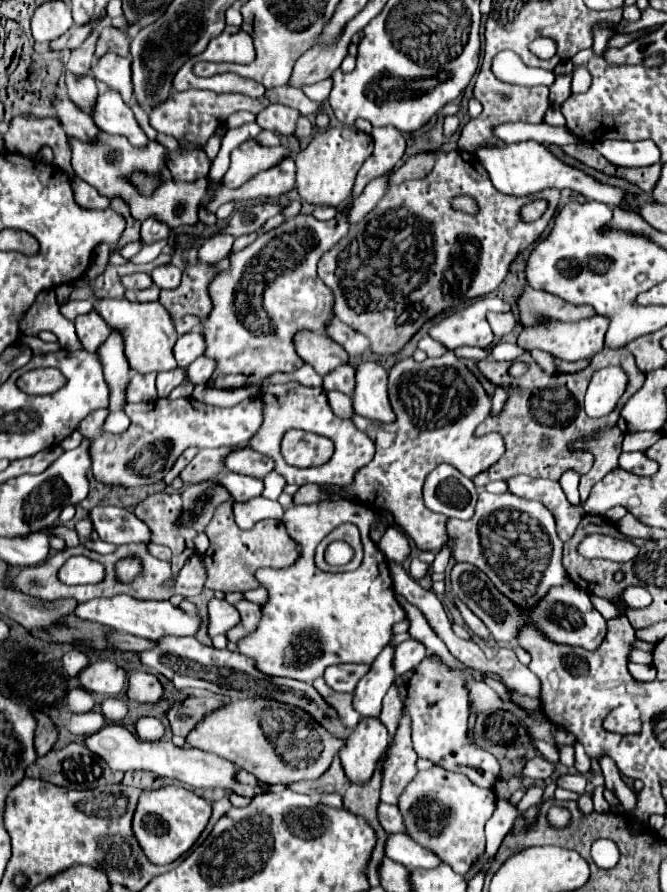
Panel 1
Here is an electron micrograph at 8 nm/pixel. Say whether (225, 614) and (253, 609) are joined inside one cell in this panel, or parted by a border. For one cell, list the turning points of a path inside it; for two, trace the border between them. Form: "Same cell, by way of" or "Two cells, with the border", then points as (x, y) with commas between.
Two cells, with the border (225, 635), (229, 630), (231, 630), (231, 628), (234, 628), (239, 623), (240, 620), (239, 612), (236, 611), (236, 608), (233, 605)

